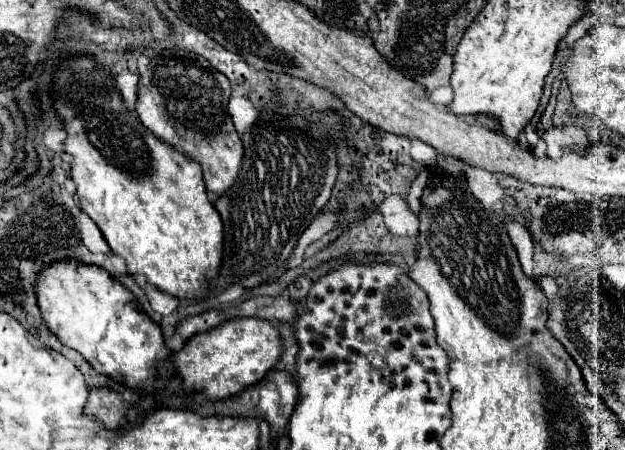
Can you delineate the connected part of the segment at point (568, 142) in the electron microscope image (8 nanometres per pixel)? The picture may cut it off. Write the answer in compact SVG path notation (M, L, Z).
M554 127L554 129L546 131L542 135L542 139L548 145L546 155L550 159L560 159L566 149L584 151L586 145L590 145L586 133L582 129L578 129L578 127Z

